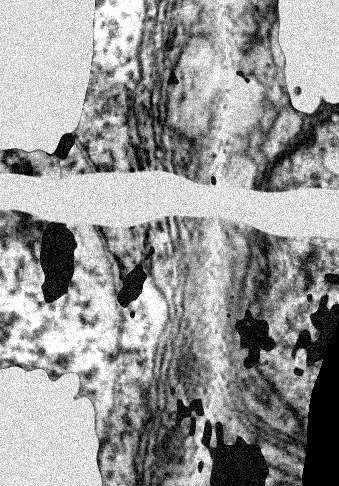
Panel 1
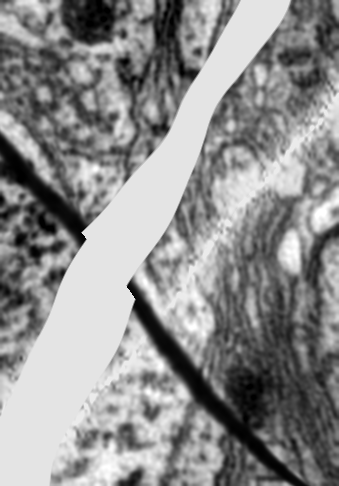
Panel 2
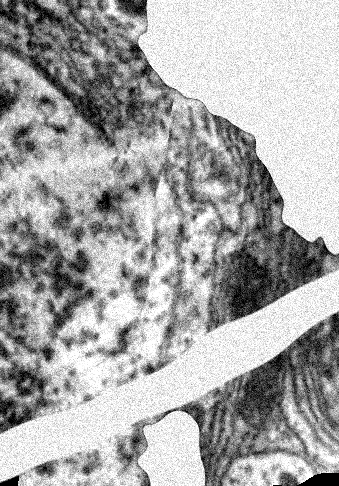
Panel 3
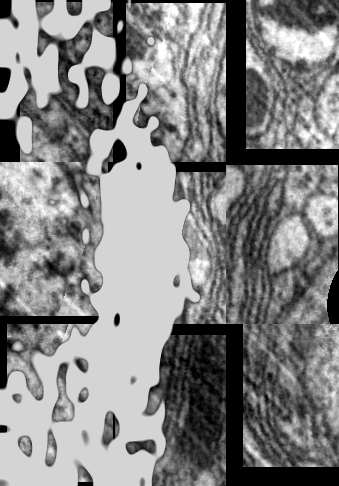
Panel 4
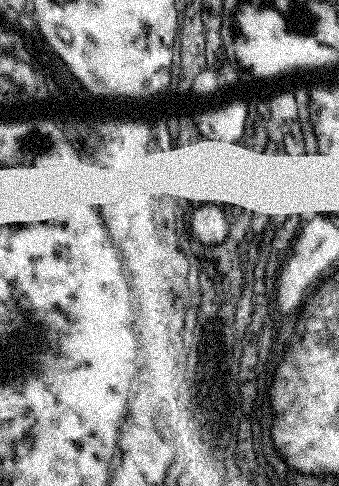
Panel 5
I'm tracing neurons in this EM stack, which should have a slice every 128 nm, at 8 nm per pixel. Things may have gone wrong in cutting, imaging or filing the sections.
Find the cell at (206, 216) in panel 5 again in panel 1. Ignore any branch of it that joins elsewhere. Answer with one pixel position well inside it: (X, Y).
(196, 77)

